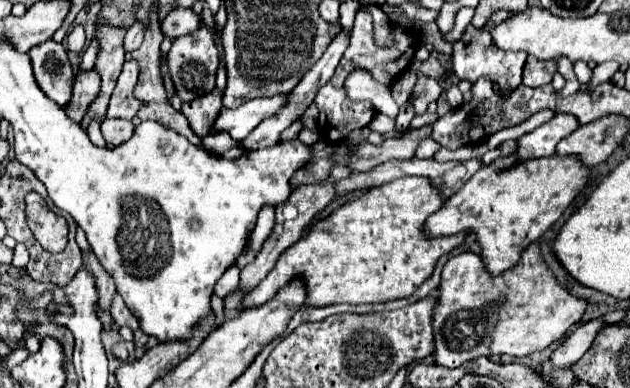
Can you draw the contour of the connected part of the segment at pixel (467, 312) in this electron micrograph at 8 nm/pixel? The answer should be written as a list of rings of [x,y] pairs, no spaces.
[[[538,243],[526,247],[520,261],[496,277],[488,275],[478,257],[476,253],[460,253],[450,257],[442,269],[432,315],[434,365],[460,367],[466,361],[492,355],[526,357],[564,337],[584,315],[588,303],[570,295],[552,277],[542,261]]]

